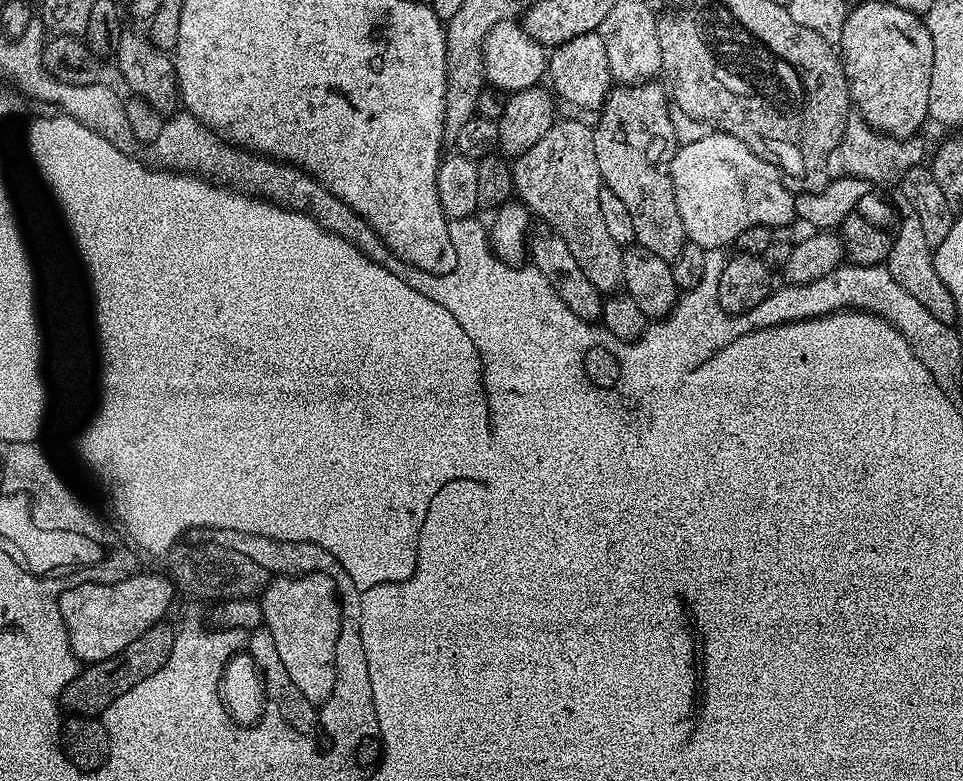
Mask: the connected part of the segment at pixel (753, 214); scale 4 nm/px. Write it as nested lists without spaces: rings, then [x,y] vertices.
[[[719,130],[709,131],[706,136],[699,138],[698,141],[690,142],[689,144],[681,144],[677,147],[674,158],[672,159],[672,189],[676,192],[678,214],[684,223],[687,239],[691,241],[691,243],[702,247],[727,249],[729,246],[735,245],[736,239],[744,230],[748,230],[751,227],[766,227],[779,230],[783,224],[788,224],[791,220],[795,221],[797,219],[795,212],[795,195],[775,163],[773,163],[771,159],[754,154],[750,150],[750,146],[746,146],[746,142],[742,142],[738,138],[734,138],[730,134],[726,134]]]

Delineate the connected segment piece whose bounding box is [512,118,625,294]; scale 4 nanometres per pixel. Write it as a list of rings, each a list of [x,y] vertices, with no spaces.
[[[557,119],[547,134],[538,138],[534,146],[530,146],[521,156],[515,157],[512,164],[512,187],[525,208],[533,217],[549,224],[570,246],[570,254],[578,261],[578,266],[586,278],[602,294],[608,294],[623,285],[623,256],[625,249],[618,242],[610,238],[606,230],[605,220],[602,218],[599,206],[599,192],[602,187],[598,158],[594,158],[594,142],[592,128],[584,125],[580,120]]]

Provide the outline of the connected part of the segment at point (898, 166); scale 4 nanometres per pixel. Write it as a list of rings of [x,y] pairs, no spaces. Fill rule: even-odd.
[[[848,118],[844,121],[844,133],[838,146],[834,146],[834,150],[830,150],[830,158],[826,158],[826,170],[833,180],[862,179],[871,186],[896,186],[911,168],[919,168],[925,163],[926,152],[924,156],[924,144],[920,139],[919,135],[915,135],[899,140],[896,136],[879,132],[862,119]]]

